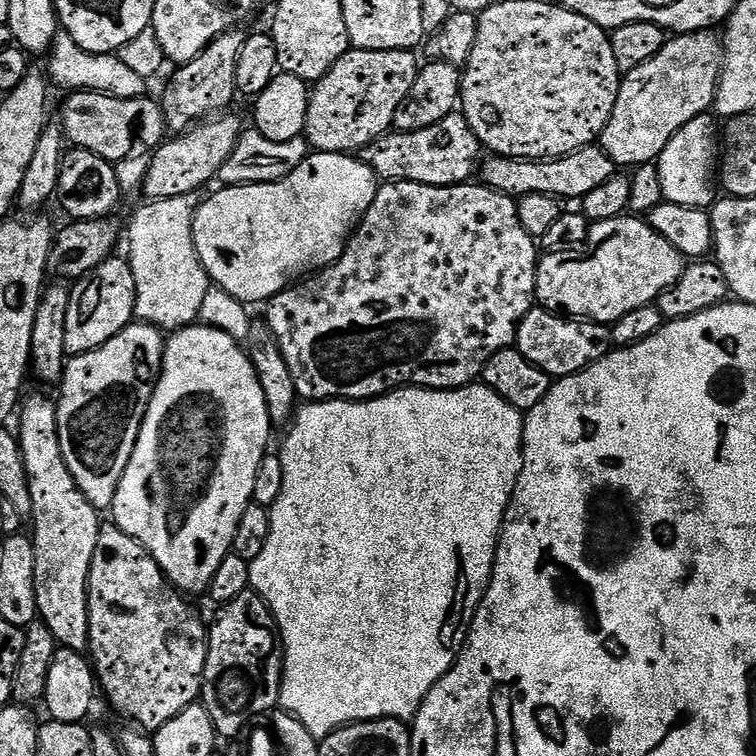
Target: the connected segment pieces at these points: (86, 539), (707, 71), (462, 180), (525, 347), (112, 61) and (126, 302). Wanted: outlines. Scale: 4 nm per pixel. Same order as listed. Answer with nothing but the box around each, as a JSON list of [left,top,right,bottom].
[[18,396,102,653],[598,31,724,170],[358,114,482,186],[515,306,614,378],[46,26,148,99],[66,259,136,357]]

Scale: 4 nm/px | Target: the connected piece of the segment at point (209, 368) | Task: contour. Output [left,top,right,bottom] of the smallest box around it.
[110,322,274,593]

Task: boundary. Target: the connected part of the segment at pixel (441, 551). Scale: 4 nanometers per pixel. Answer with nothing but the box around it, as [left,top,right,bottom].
[250,382,524,741]

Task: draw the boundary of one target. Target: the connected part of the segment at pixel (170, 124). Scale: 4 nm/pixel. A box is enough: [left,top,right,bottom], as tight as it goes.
[162,30,245,134]

